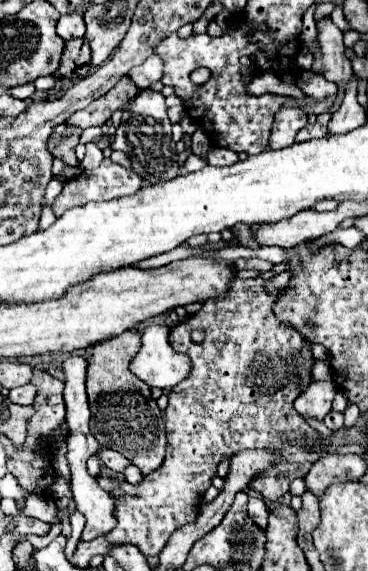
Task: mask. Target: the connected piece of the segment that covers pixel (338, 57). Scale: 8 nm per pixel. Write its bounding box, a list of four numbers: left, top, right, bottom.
[316,18,352,82]

